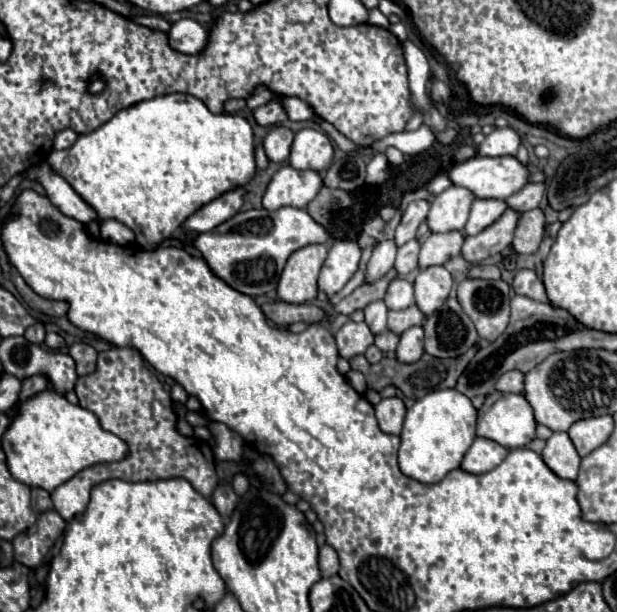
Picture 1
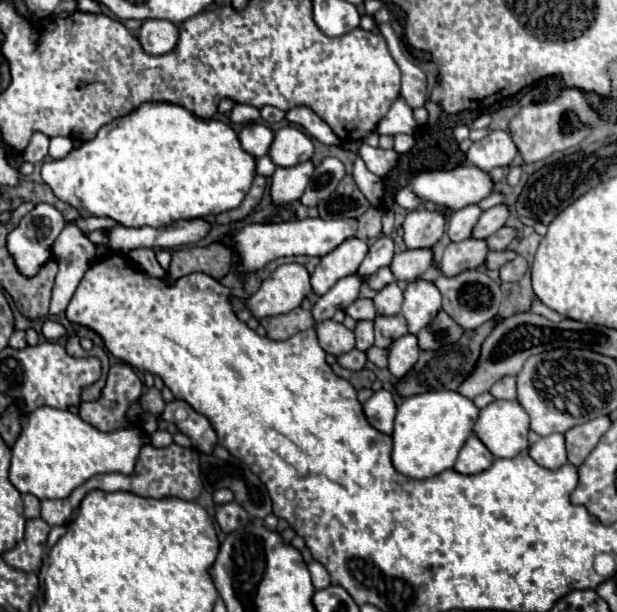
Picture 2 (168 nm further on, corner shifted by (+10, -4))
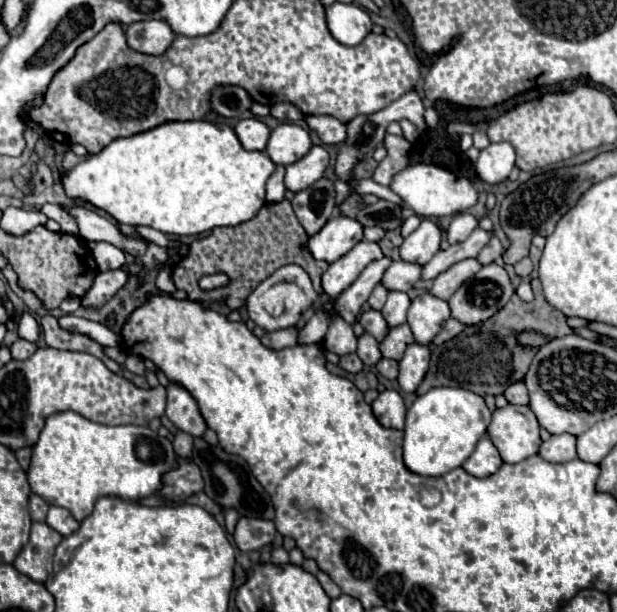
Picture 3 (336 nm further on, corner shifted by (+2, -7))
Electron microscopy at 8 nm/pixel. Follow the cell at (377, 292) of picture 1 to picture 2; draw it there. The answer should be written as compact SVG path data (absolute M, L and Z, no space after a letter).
M357 299L357 301L353 301L353 303L345 309L345 315L353 317L355 321L361 321L361 319L375 319L377 309L375 309L375 305L373 305L371 299Z

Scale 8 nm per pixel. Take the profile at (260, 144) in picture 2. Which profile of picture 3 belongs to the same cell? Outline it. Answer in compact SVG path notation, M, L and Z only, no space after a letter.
M243 118L233 130L245 150L265 150L271 132L259 118Z

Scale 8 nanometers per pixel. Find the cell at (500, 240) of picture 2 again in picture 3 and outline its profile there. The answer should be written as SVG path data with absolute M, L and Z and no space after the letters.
M493 236L493 238L489 240L489 244L487 244L479 254L477 254L477 260L485 266L485 264L491 264L493 260L497 260L501 254L503 254L503 246L501 246L499 238Z

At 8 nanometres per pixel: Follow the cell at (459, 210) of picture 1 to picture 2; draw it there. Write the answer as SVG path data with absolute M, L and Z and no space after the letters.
M437 207L433 211L429 209L415 209L411 211L405 221L403 221L403 239L407 249L421 249L421 247L433 247L445 233L445 225L447 225L447 209L445 207Z

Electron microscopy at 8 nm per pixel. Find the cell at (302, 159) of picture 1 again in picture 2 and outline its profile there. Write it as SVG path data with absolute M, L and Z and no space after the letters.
M295 127L279 129L269 149L273 163L279 167L293 167L293 165L305 163L313 157L313 153L315 153L315 147L309 135L305 135Z

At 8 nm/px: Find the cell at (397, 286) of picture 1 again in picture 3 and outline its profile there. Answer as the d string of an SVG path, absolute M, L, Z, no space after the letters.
M389 292L387 302L385 302L383 310L381 310L381 314L387 320L389 328L405 324L409 304L411 304L411 300L409 300L409 296L405 292Z

